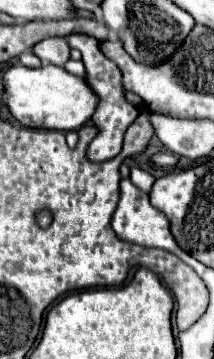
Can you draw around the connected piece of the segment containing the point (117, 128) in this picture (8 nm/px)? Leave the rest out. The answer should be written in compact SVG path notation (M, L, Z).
M70 34L70 36L66 36L66 42L68 42L70 48L78 48L82 52L82 62L84 62L86 72L88 72L88 84L100 96L98 110L92 116L92 122L96 124L96 128L100 132L98 132L98 138L90 142L86 156L90 160L94 160L94 162L102 162L104 158L114 158L122 150L124 132L136 120L138 110L130 102L126 102L124 90L122 90L120 70L118 70L118 66L114 62L110 62L106 56L102 56L102 52L98 48L98 40L94 40L92 36L86 36L86 34Z

